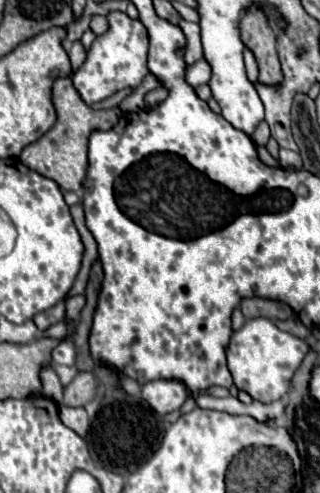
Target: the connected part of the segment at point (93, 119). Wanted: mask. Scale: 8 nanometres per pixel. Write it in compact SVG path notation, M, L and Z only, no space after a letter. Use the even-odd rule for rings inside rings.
M80 41L72 43L68 55L70 55L70 61L76 63L76 67L72 69L72 73L70 73L68 77L56 79L56 81L54 81L54 89L52 89L54 107L56 107L56 113L58 113L58 121L56 121L56 127L54 127L54 129L58 129L58 135L54 133L54 129L48 131L42 139L38 139L36 143L28 145L28 147L22 151L20 161L22 161L26 167L38 171L40 175L44 175L44 177L48 177L48 179L54 179L60 189L64 189L64 191L80 191L82 181L84 181L84 175L86 175L86 165L88 165L86 153L88 153L88 137L90 137L90 133L92 133L94 129L106 131L106 129L114 127L114 125L118 123L122 111L120 111L118 107L114 107L114 109L104 109L104 111L96 111L96 109L88 107L88 105L82 101L82 97L78 95L76 87L72 85L72 75L74 75L74 71L84 63L84 57L86 57L86 51L84 51L82 43L80 43Z

